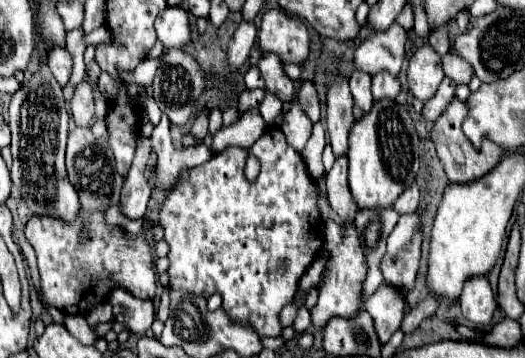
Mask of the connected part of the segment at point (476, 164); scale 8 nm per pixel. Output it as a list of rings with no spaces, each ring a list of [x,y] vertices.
[[[455,99],[447,107],[447,111],[435,121],[435,127],[433,127],[433,143],[437,147],[437,155],[445,167],[449,183],[457,183],[457,185],[471,183],[471,181],[477,181],[479,177],[485,177],[491,169],[495,169],[495,165],[503,157],[503,149],[499,145],[493,145],[493,141],[485,141],[483,149],[479,149],[479,151],[475,151],[473,145],[469,145],[469,139],[465,139],[465,135],[461,133],[461,117],[465,113],[467,113],[465,103]]]

